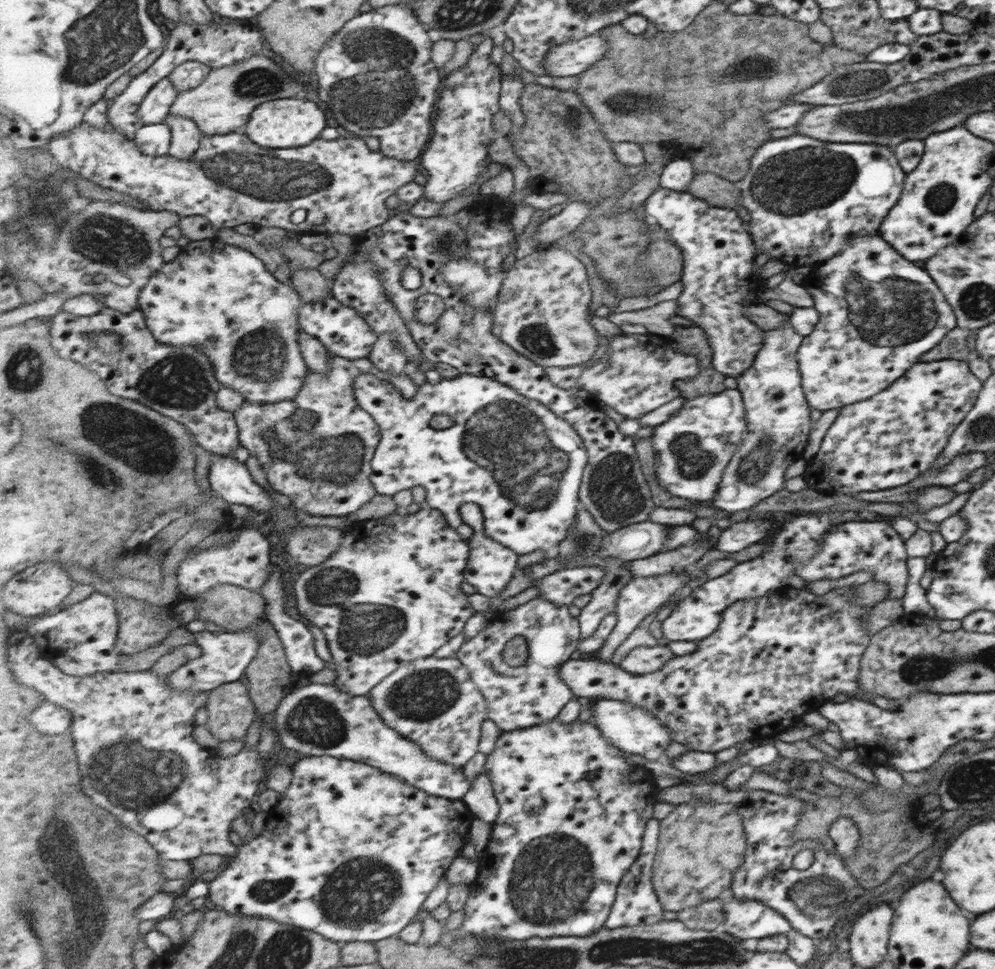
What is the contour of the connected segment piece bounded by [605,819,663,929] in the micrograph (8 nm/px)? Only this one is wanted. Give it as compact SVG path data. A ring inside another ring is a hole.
M653 819L648 822L645 829L644 846L641 849L639 860L633 864L627 877L620 882L616 902L605 927L618 929L626 926L652 925L661 920L663 911L660 902L657 900L657 893L654 889L654 863L657 854L658 820Z

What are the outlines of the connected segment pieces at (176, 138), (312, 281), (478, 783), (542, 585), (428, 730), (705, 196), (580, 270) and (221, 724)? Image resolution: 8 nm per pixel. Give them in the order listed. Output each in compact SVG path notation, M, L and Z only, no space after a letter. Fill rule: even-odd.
M168 115L164 122L172 127L169 155L183 160L191 159L200 149L204 132L194 120L179 115Z
M316 269L297 270L290 277L290 284L299 291L303 303L317 303L327 299L332 293L332 280Z
M487 771L481 772L472 784L472 789L463 799L467 807L479 819L495 822L500 813L500 805L495 794L492 778Z
M603 565L599 567L579 567L555 571L542 578L537 587L545 600L554 605L571 606L573 600L581 594L592 593L608 574Z
M433 655L404 662L375 689L371 689L368 697L372 699L372 705L381 710L381 718L385 718L389 726L412 739L413 743L421 745L421 749L427 755L431 755L441 763L463 767L477 752L480 752L479 744L483 738L481 727L488 718L488 699L476 682L473 682L468 667L456 656L437 658Z
M698 173L692 176L685 192L704 200L711 206L727 206L729 209L741 205L739 188L713 173Z
M548 244L536 250L523 259L516 260L516 264L506 274L504 286L501 288L498 305L494 314L496 325L493 335L512 346L523 356L533 359L539 366L579 366L589 362L595 352L599 350L599 336L597 330L589 324L587 306L591 304L593 292L589 282L589 272L583 268L583 262L575 256L576 250L566 247L556 247Z
M239 680L208 691L207 729L219 741L248 737L259 710L252 701L251 684Z

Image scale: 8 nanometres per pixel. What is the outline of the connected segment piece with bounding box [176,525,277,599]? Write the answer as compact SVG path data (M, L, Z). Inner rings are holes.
M244 525L234 542L215 546L200 552L188 553L176 572L180 594L188 599L198 599L219 584L233 584L259 591L272 576L273 562L277 554L268 543L268 537L250 526Z

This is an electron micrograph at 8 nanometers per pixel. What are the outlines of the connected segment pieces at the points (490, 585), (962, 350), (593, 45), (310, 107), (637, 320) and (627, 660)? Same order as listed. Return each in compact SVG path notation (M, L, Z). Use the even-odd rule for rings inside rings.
M474 502L463 504L459 508L459 512L461 512L463 522L473 528L473 538L467 539L469 548L471 548L471 557L469 557L466 570L466 582L472 585L477 593L493 599L499 592L503 592L507 588L507 584L513 580L513 576L516 574L515 571L518 570L517 560L519 560L521 554L517 554L515 550L509 549L505 544L499 543L484 534L483 514L477 504Z
M953 328L929 353L924 360L967 360L972 353L966 347L966 338L969 334L975 334L976 329Z
M600 33L578 41L568 41L564 45L552 46L545 61L546 72L550 78L557 76L577 76L585 72L594 63L605 58L608 40Z
M285 98L285 100L273 100L261 104L255 112L252 112L252 118L253 122L249 122L246 133L249 134L249 138L253 138L253 142L270 149L307 146L313 140L316 141L327 128L325 112L315 102L299 100L299 98Z
M667 300L667 302L659 302L658 305L651 308L608 314L606 318L617 327L638 324L645 327L650 333L667 337L674 330L668 319L674 316L673 313L677 308L675 300Z
M641 645L623 658L620 666L636 675L656 673L673 658L675 655L665 645Z

